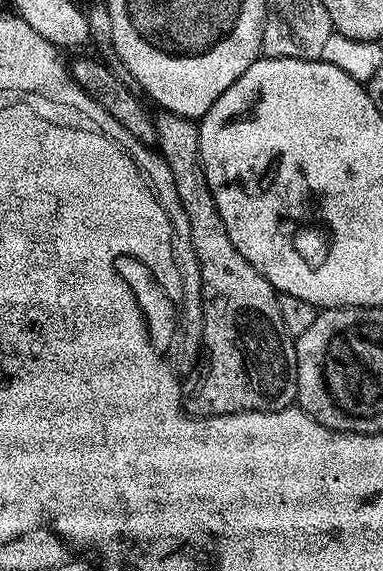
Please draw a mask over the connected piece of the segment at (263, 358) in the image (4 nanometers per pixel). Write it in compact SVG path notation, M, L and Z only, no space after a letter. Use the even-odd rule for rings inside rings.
M164 112L156 118L156 131L158 132L158 140L155 147L158 149L160 157L164 159L164 162L170 168L170 176L174 176L174 188L178 192L178 200L182 204L182 212L186 212L188 223L190 224L192 251L196 257L198 268L201 270L201 296L204 303L202 362L204 358L204 362L208 367L201 372L200 379L197 380L196 387L192 390L192 395L189 398L187 395L183 399L182 405L185 411L194 418L213 418L223 414L245 414L251 410L257 410L258 412L287 410L296 402L296 344L290 336L290 332L286 332L286 328L282 324L282 315L278 313L278 300L276 299L278 292L268 283L266 276L262 276L262 272L258 272L258 268L254 268L254 264L250 264L250 260L246 260L246 256L242 256L242 252L238 252L238 248L234 248L234 240L230 240L230 235L226 232L226 224L222 224L222 216L218 216L218 204L214 204L214 196L210 192L210 184L206 180L206 172L200 163L199 125L191 118L183 118L177 114Z

